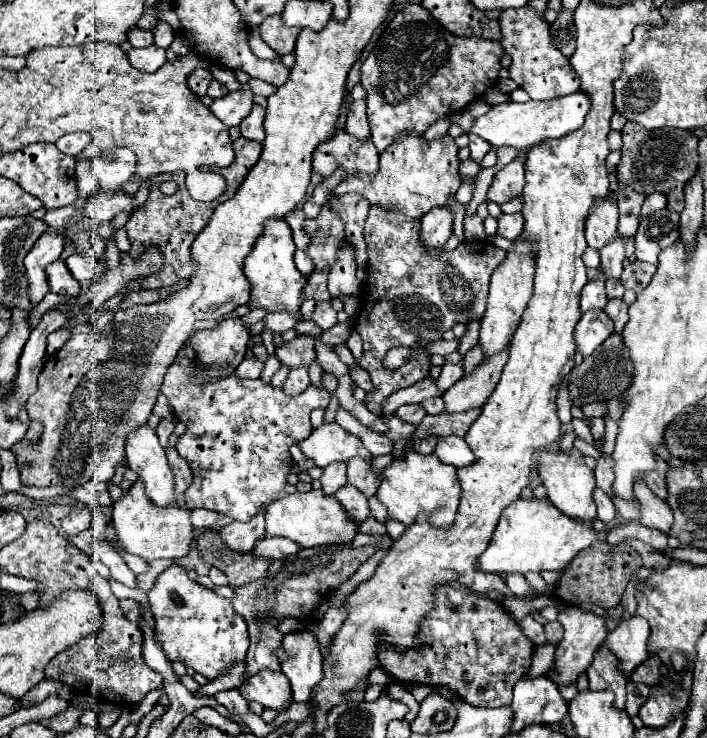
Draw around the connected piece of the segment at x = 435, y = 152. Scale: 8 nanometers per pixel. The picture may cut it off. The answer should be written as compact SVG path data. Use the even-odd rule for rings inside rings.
M448 134L442 138L426 142L424 136L416 138L398 138L384 150L380 156L380 170L373 175L347 175L340 186L336 186L334 194L358 192L370 204L392 204L392 210L402 212L410 218L420 218L434 206L446 206L448 194L460 188L460 160L458 160L458 146Z

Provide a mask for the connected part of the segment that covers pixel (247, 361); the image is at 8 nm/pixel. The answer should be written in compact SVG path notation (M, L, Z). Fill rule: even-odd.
M246 356L236 368L236 376L238 378L260 378L262 368L264 368L264 362L260 362L256 356Z

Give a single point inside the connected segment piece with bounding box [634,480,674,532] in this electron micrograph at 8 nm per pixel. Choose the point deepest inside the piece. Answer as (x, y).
(655, 513)

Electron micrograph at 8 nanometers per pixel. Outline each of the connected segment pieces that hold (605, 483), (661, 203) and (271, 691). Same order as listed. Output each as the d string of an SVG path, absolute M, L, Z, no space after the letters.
M600 456L594 472L596 472L596 486L602 492L606 492L608 496L614 496L614 490L612 490L612 482L614 482L614 462L612 462L612 458Z
M650 194L646 200L644 200L644 206L642 206L642 218L646 218L650 212L656 212L660 208L666 208L668 200L664 198L664 194Z
M262 670L260 674L254 674L240 686L240 694L246 700L260 702L266 708L274 708L276 712L282 712L292 702L292 690L288 686L288 678L284 678L282 672Z

